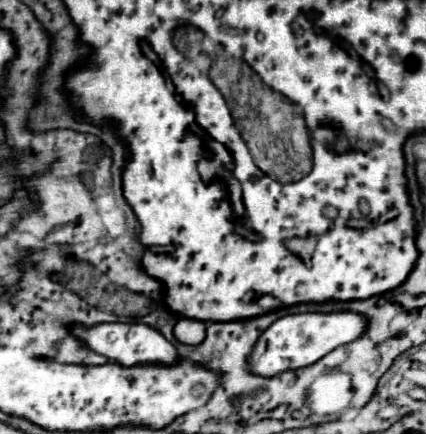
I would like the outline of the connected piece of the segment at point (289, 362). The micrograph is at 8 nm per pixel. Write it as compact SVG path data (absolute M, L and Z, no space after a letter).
M350 311L286 315L274 321L260 335L248 359L248 371L260 377L276 377L284 371L296 371L296 369L314 365L318 359L328 355L332 349L358 339L364 333L364 327L366 327L366 319Z

